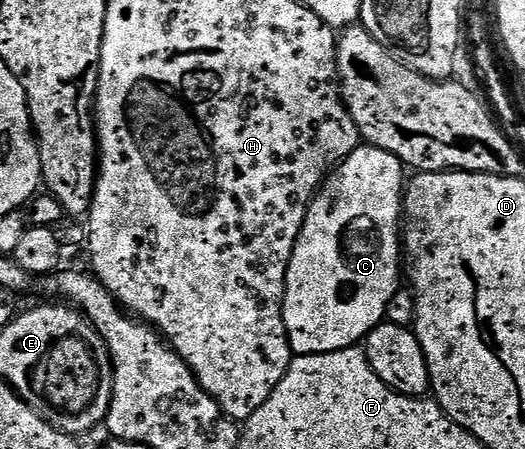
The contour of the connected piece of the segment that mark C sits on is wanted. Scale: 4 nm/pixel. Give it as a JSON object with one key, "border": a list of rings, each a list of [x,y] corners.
{"border":[[[360,145],[348,158],[342,160],[334,168],[329,178],[322,184],[318,194],[314,196],[302,226],[302,232],[299,233],[294,246],[286,274],[286,296],[282,306],[282,316],[288,333],[290,350],[294,355],[331,355],[333,351],[343,351],[345,347],[361,344],[373,327],[378,326],[386,319],[386,310],[394,295],[400,290],[398,255],[400,259],[400,224],[404,219],[404,178],[402,179],[402,171],[404,172],[404,164],[392,153],[379,147]]]}

